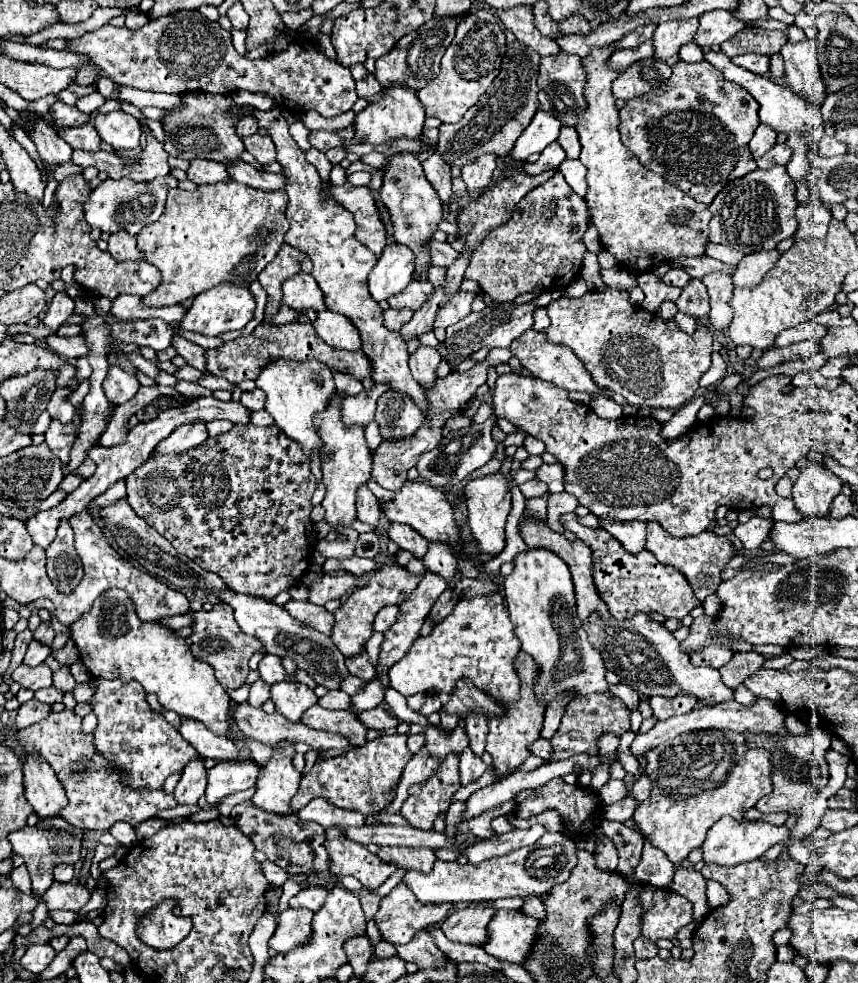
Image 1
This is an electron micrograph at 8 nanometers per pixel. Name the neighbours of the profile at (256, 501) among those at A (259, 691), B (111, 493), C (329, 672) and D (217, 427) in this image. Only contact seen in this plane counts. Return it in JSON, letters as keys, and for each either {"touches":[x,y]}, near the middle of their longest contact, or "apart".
{"A":"apart","B":{"touches":[126,488]},"C":{"touches":[249,594]},"D":{"touches":[222,433]}}

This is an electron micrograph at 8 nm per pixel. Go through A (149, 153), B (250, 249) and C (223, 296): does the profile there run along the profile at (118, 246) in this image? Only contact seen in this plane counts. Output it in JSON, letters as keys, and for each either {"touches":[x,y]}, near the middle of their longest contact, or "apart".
{"A":"apart","B":{"touches":[137,247]},"C":"apart"}

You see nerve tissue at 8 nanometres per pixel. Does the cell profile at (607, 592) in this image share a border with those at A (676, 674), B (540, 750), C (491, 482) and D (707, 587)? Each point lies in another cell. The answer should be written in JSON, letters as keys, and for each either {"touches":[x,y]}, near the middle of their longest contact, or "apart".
{"A":{"touches":[632,617]},"B":"apart","C":"apart","D":{"touches":[675,569]}}

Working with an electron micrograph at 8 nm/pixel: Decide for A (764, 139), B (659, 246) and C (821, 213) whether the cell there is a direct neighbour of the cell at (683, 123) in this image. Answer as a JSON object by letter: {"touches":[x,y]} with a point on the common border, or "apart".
{"A":{"touches":[749,142]},"B":{"touches":[650,169]},"C":"apart"}

